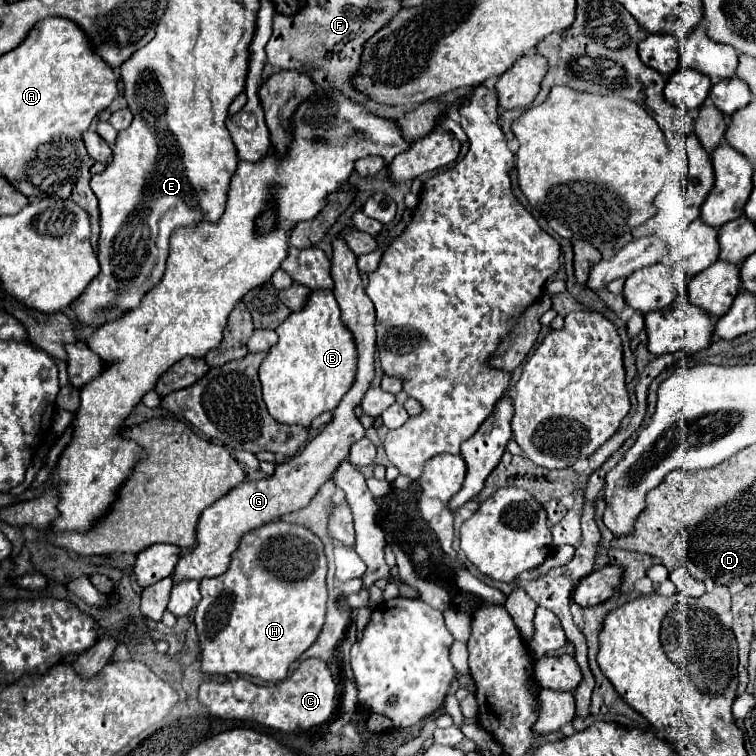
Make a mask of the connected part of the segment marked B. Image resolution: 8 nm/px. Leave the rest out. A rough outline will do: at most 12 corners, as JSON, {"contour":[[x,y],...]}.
{"contour":[[328,289],[276,329],[268,413],[310,425],[356,381],[356,341]]}

